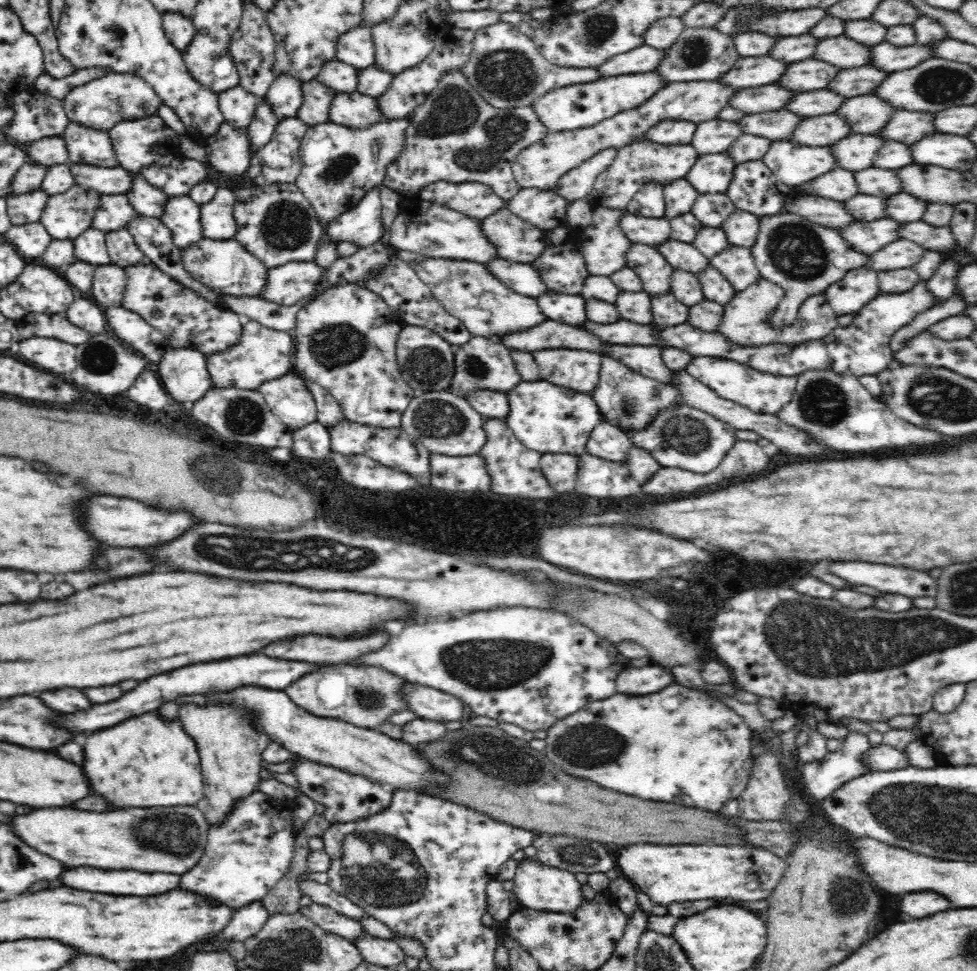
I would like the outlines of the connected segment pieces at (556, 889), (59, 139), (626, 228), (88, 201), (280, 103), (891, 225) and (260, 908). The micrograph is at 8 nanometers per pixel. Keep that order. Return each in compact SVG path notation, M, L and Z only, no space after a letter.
M525 857L518 862L512 890L525 907L548 912L573 913L586 899L582 895L582 884L574 875L570 871L540 863L536 858Z
M62 135L42 137L28 146L27 161L50 167L68 162L69 154Z
M627 212L620 218L620 226L623 234L633 243L653 247L660 246L671 235L671 224L665 216L646 218Z
M73 185L67 192L49 197L39 221L53 239L73 241L92 228L101 196L90 187Z
M282 73L275 77L272 86L268 89L264 99L272 105L278 120L296 117L302 106L302 84L290 73Z
M882 218L876 222L857 221L838 230L842 232L842 237L854 250L872 254L880 250L882 246L886 246L888 242L898 240L900 226L902 224L892 218Z
M262 901L249 902L246 906L234 910L232 920L228 922L226 930L222 930L222 938L243 942L262 929L268 915Z

